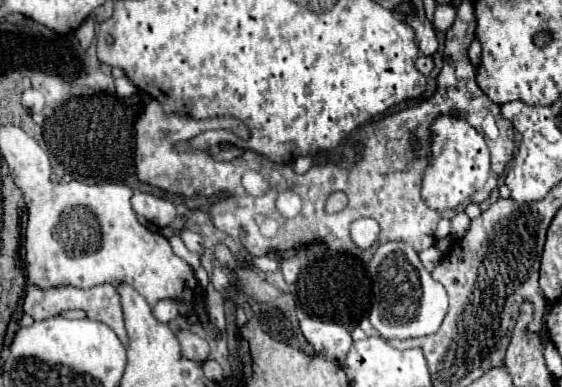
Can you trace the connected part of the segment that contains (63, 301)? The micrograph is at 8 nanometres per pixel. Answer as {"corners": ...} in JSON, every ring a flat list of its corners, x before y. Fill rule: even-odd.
{"corners":[[31,284,31,286,27,286,23,310,29,316,33,316,33,320,45,320,45,318,57,316,65,310,83,310,87,314,87,318,109,324,109,328,113,328,113,332,125,344,125,348,129,346,129,340,125,334,125,324,123,324,123,314,121,314,121,306,119,306,119,296,111,284,103,284,103,286,95,286,95,288,87,288,87,290,73,288,73,286,55,286,55,288,43,290,43,288,37,288,35,284]]}

